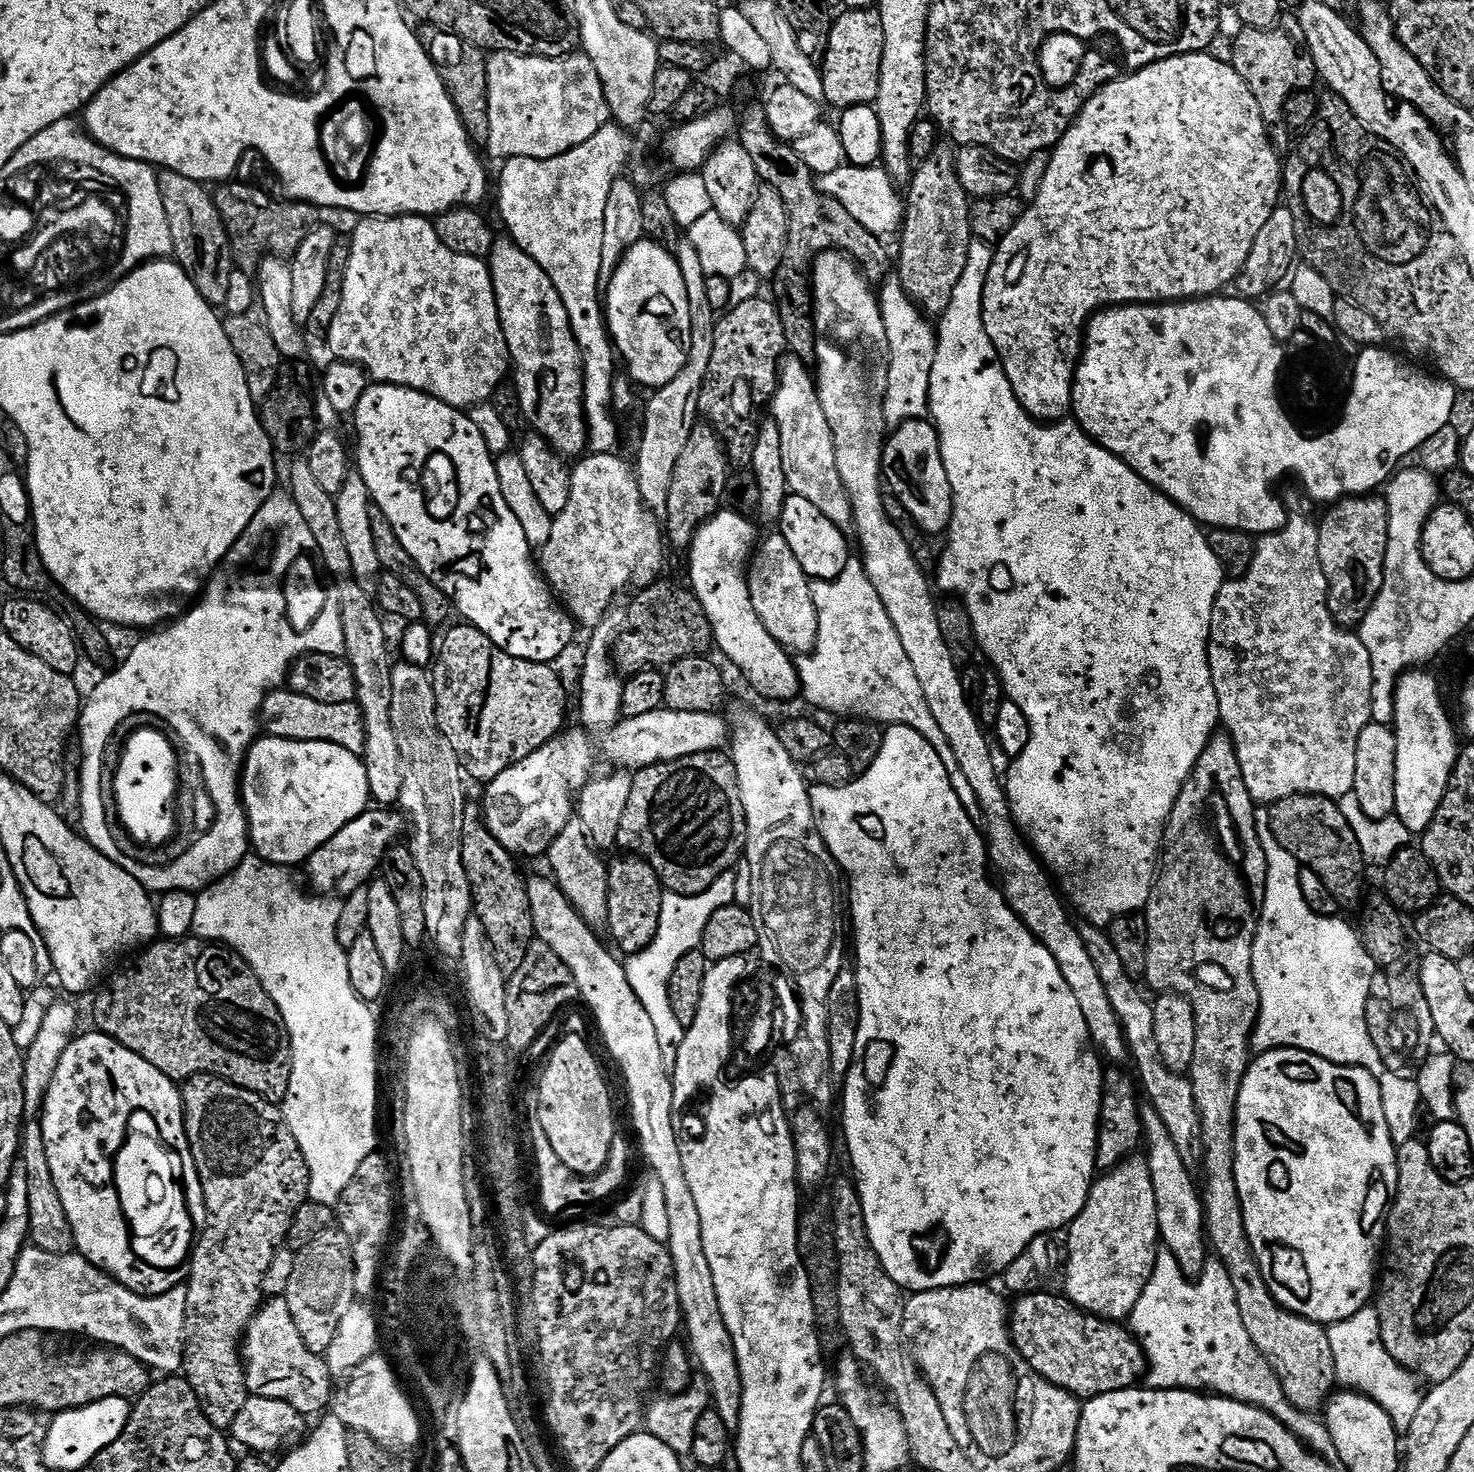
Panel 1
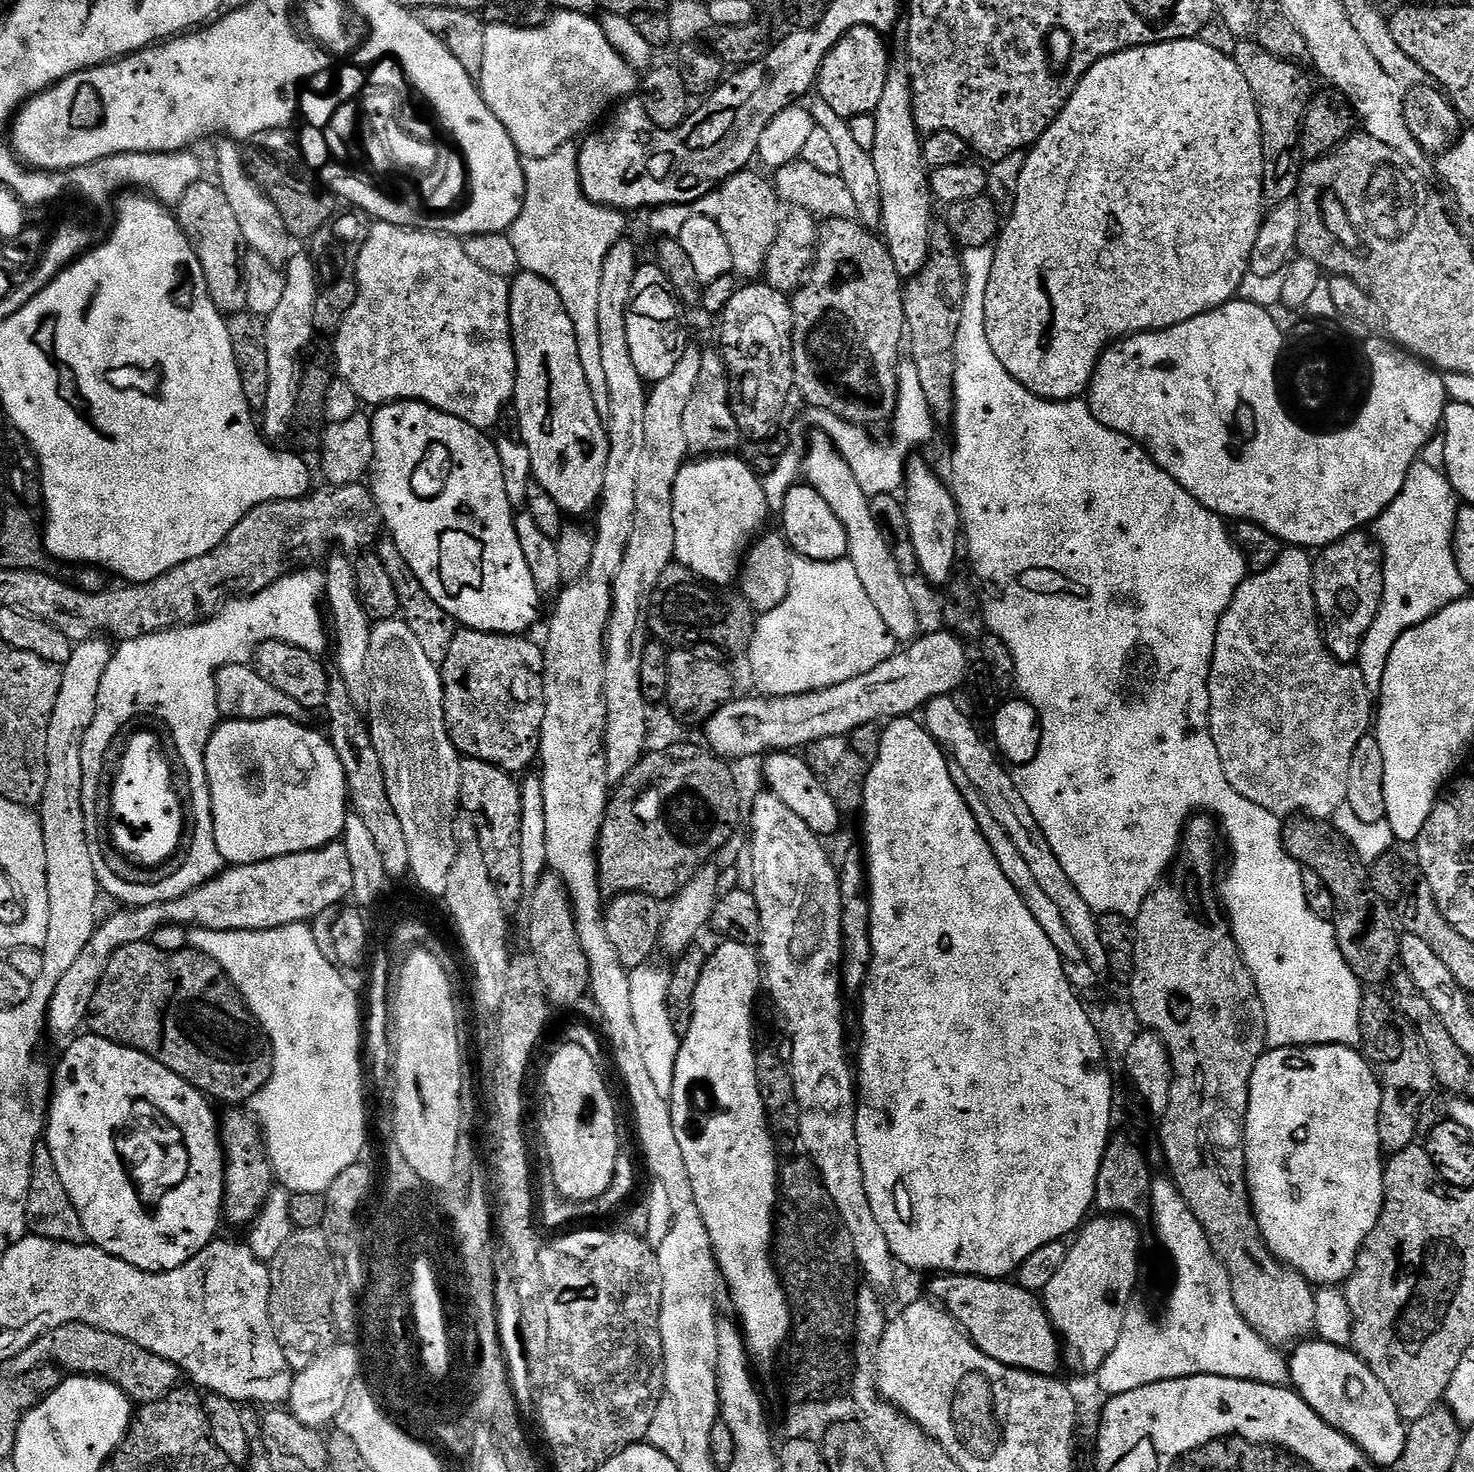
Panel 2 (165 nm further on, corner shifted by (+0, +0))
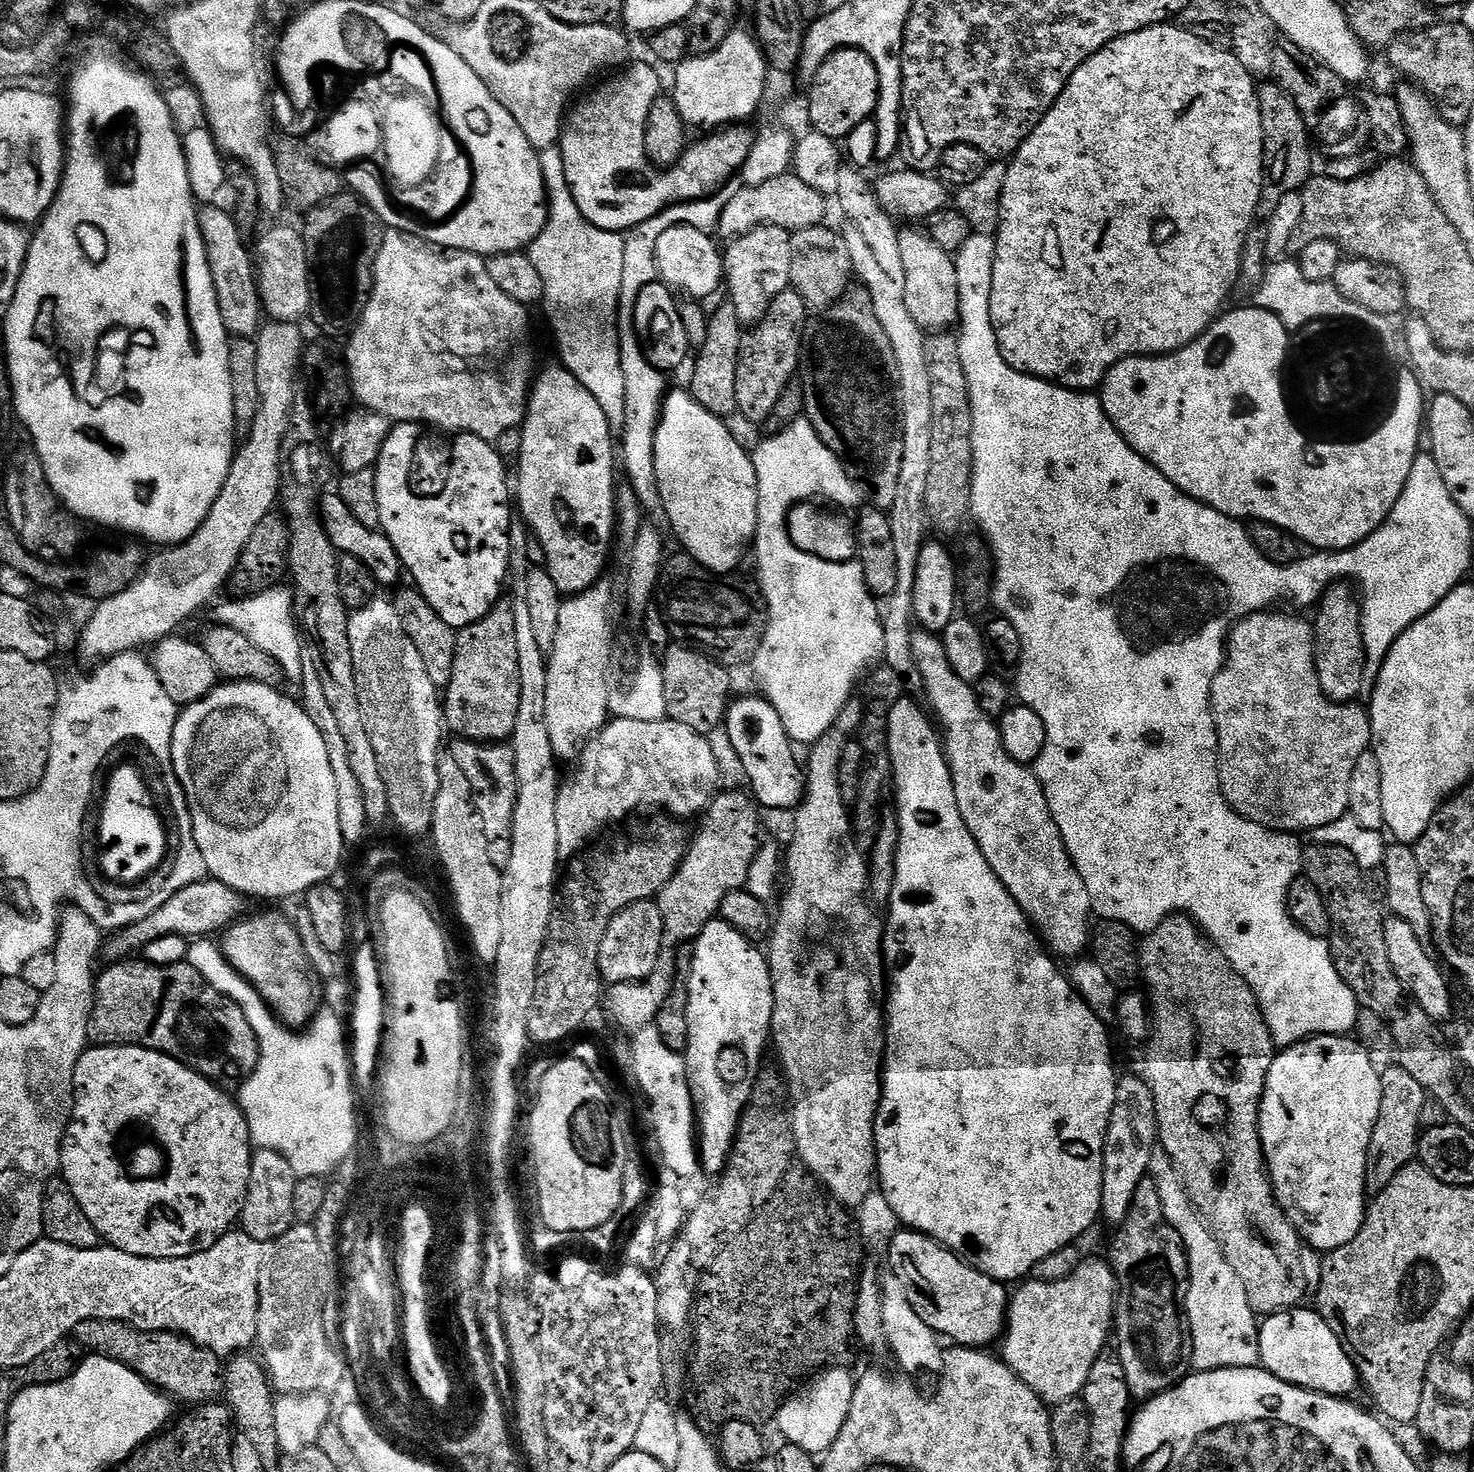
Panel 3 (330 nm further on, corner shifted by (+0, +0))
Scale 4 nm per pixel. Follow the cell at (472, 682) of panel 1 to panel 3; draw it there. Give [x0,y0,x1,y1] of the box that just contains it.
[442,598,521,741]

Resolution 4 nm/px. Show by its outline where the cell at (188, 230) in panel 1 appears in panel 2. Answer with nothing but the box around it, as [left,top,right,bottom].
[174,178,247,312]

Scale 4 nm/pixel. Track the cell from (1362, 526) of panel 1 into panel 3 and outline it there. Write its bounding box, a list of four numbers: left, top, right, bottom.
[1314,582,1368,704]

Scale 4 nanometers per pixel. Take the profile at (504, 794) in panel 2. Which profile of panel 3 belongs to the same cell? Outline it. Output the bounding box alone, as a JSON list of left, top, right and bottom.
[450,739,518,869]

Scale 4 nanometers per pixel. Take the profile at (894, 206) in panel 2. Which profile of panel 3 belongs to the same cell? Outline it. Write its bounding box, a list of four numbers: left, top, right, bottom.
[898,231,960,334]

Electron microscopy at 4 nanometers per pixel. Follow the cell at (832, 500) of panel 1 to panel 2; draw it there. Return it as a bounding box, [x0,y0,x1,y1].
[802,430,922,642]

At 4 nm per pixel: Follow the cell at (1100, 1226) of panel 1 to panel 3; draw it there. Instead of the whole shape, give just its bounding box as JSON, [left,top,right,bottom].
[1002,1258,1116,1406]

